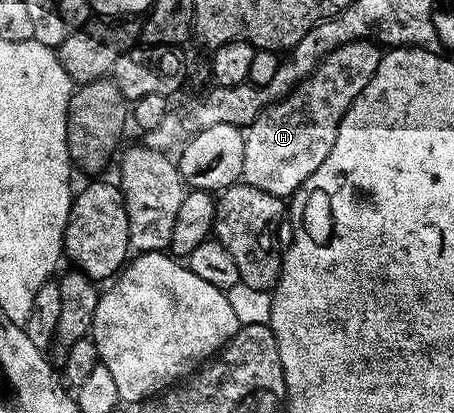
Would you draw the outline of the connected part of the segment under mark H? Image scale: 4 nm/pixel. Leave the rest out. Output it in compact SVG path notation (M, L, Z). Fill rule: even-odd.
M369 39L352 40L331 49L305 80L299 81L286 96L275 100L252 123L245 125L242 180L273 196L293 196L295 190L304 182L304 178L308 178L308 174L312 174L312 170L316 170L316 166L320 166L324 158L328 158L344 114L376 74L383 55L383 49Z

